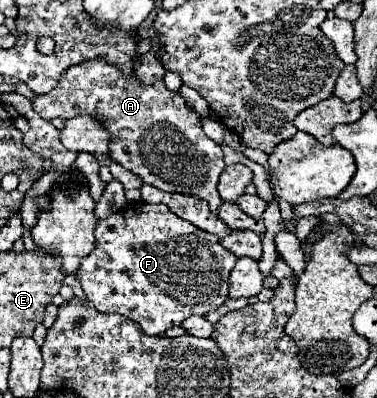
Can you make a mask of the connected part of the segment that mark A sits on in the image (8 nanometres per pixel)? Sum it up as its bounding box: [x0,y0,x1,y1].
[33,58,225,214]

